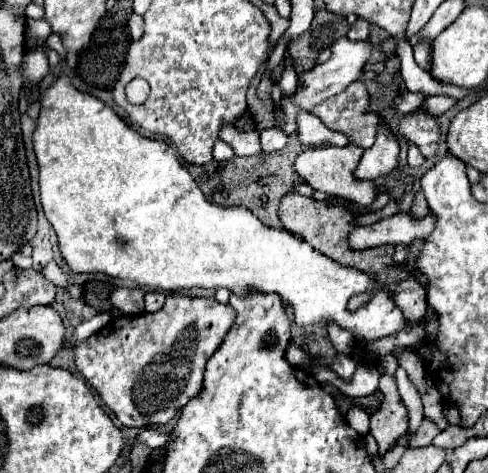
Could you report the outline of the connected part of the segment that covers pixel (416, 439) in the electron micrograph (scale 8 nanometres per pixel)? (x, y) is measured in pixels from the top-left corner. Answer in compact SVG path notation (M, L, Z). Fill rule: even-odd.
M424 418L424 420L422 420L422 424L420 424L420 428L418 428L418 432L410 438L410 446L412 446L412 448L428 446L428 444L432 442L432 438L434 438L438 432L440 432L440 428L438 428L432 420Z

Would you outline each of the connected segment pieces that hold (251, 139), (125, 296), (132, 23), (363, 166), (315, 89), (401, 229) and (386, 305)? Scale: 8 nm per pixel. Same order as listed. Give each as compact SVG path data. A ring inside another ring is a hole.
M228 126L220 130L220 140L230 144L237 156L250 157L262 152L258 130L246 132L234 126Z
M118 288L110 294L110 304L122 314L142 314L144 312L144 292L134 288Z
M132 14L132 16L130 16L130 20L128 20L128 26L130 26L130 34L132 34L132 39L138 40L144 31L143 17L138 14Z
M380 124L376 128L376 142L368 150L364 150L354 176L360 180L376 180L378 176L384 176L394 170L394 166L398 164L398 154L400 144L394 132L386 128L386 124Z
M348 38L336 40L331 47L332 55L328 62L318 64L316 68L312 68L312 70L308 70L308 72L300 74L300 78L298 78L300 88L296 90L294 98L288 100L288 98L282 96L282 106L284 106L284 114L286 114L286 122L282 124L282 130L284 130L288 136L296 130L296 106L300 106L300 108L304 108L304 110L310 112L316 104L320 104L322 100L330 98L330 96L334 96L334 94L338 94L338 92L342 92L350 82L358 80L358 76L360 76L364 64L366 64L366 60L368 60L370 54L372 54L372 48L374 48L374 44L372 44L370 40L360 40L360 42L352 42L352 40L348 40Z
M400 212L396 216L384 218L376 224L370 226L358 226L352 236L348 238L352 248L372 248L372 246L380 246L380 244L412 244L414 240L424 240L424 236L428 236L436 226L436 216L428 214L420 220L412 218L406 212Z
M60 76L44 94L34 132L34 152L40 168L42 208L58 236L60 254L72 272L100 272L128 280L138 288L160 292L214 292L216 288L228 288L242 298L250 292L272 292L292 306L296 326L312 328L334 322L352 332L356 342L378 340L414 328L396 306L388 286L358 268L348 268L324 256L292 232L264 226L244 206L222 208L212 204L190 172L178 162L172 146L162 140L142 138L104 102L78 92L66 76ZM356 294L370 294L370 300L358 310L348 310L348 302Z

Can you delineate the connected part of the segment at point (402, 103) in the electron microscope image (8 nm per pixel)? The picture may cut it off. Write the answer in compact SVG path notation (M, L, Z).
M404 94L404 96L398 96L396 110L402 112L402 114L410 114L410 112L416 110L416 106L420 104L422 98L426 98L426 94Z

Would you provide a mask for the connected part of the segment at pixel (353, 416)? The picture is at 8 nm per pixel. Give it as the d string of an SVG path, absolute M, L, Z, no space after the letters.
M358 406L350 408L348 414L346 414L348 424L350 424L358 434L362 434L362 436L368 434L368 418L370 418L370 414L368 414L366 410L358 408Z

